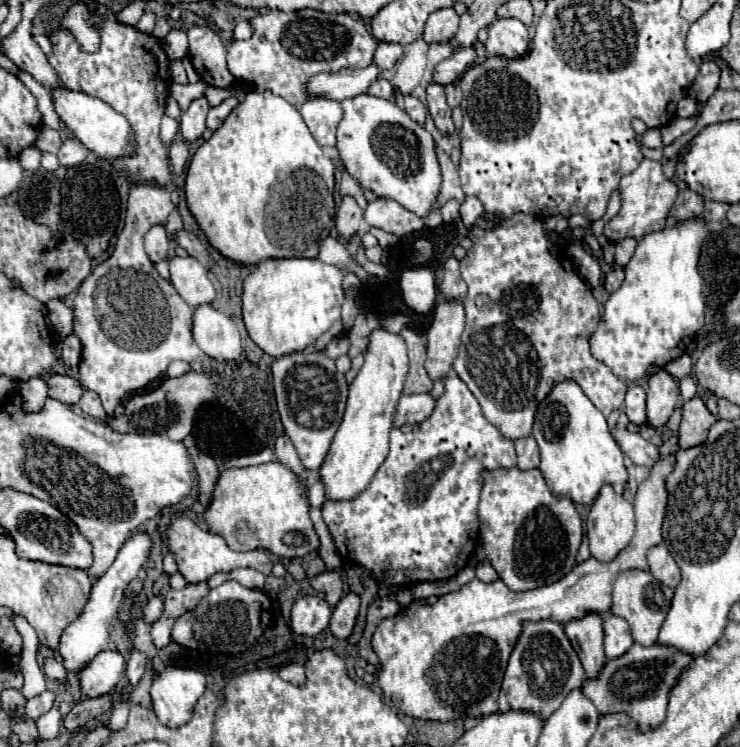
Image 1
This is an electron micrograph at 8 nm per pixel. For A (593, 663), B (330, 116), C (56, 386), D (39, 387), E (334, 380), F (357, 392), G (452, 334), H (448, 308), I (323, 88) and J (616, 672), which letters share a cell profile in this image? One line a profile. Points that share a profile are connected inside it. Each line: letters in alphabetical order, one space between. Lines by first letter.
A
B
C
D
E
F
G H
I
J

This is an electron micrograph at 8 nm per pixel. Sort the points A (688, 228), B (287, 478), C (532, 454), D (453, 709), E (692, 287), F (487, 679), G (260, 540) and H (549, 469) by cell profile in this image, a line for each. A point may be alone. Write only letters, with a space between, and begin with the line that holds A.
A E
B G
C
D F
H

